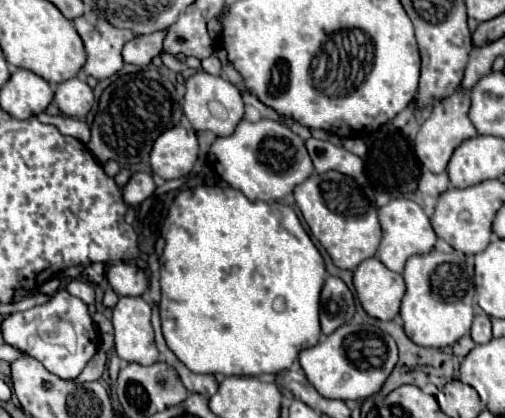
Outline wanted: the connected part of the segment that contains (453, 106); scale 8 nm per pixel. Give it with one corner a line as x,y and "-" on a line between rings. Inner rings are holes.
457,87
453,95
445,97
441,103
437,103
431,109
431,117
421,125
421,129
415,137
415,155
431,173
443,173
455,147
459,147
465,139
471,139
477,135
477,129
473,127
473,123
467,117
469,103
471,103
469,93
463,91
461,87

